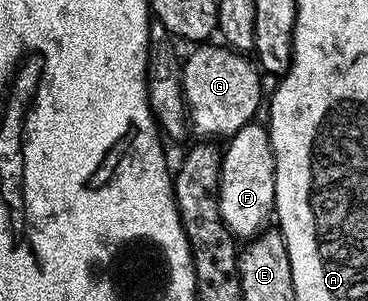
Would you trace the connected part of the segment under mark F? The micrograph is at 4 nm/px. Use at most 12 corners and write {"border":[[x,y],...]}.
{"border":[[242,126],[220,159],[220,217],[237,241],[276,206],[267,127]]}

